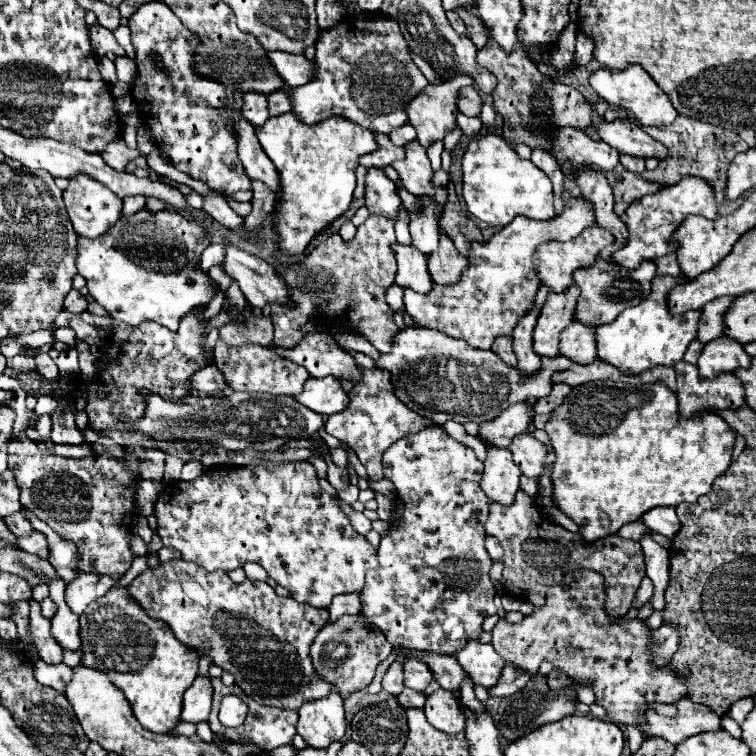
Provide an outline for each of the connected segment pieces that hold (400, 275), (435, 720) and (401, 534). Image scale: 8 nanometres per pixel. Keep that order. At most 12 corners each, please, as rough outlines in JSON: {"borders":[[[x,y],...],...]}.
{"borders":[[[392,244],[396,284],[428,294],[426,256],[414,246]],[[442,688],[426,698],[428,722],[442,732],[466,728],[454,692]],[[440,426],[384,452],[396,518],[362,614],[454,654],[496,614],[484,464]]]}

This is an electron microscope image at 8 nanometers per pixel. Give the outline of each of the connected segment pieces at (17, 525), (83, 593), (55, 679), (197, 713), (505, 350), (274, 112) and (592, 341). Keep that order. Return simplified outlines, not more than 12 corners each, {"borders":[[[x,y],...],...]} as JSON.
{"borders":[[[16,512],[4,522],[16,536],[30,536],[32,524],[24,512]],[[80,574],[66,586],[72,612],[104,596],[114,580],[100,574]],[[34,662],[34,676],[40,684],[64,692],[72,680],[66,664]],[[196,676],[184,694],[180,722],[206,722],[212,708],[210,676]],[[498,336],[491,350],[505,363],[517,366],[512,336]],[[280,88],[268,96],[270,116],[292,112],[288,92]],[[574,320],[560,334],[560,354],[596,360],[596,326]]]}

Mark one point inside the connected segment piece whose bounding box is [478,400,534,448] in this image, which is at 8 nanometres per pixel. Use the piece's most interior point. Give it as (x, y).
(514, 420)

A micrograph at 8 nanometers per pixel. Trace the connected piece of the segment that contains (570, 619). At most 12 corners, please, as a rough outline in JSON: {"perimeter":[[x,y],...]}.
{"perimeter":[[570,572],[492,646],[538,674],[588,682],[606,718],[642,726],[686,698],[686,676],[648,664],[646,620],[604,608],[600,572]]}

